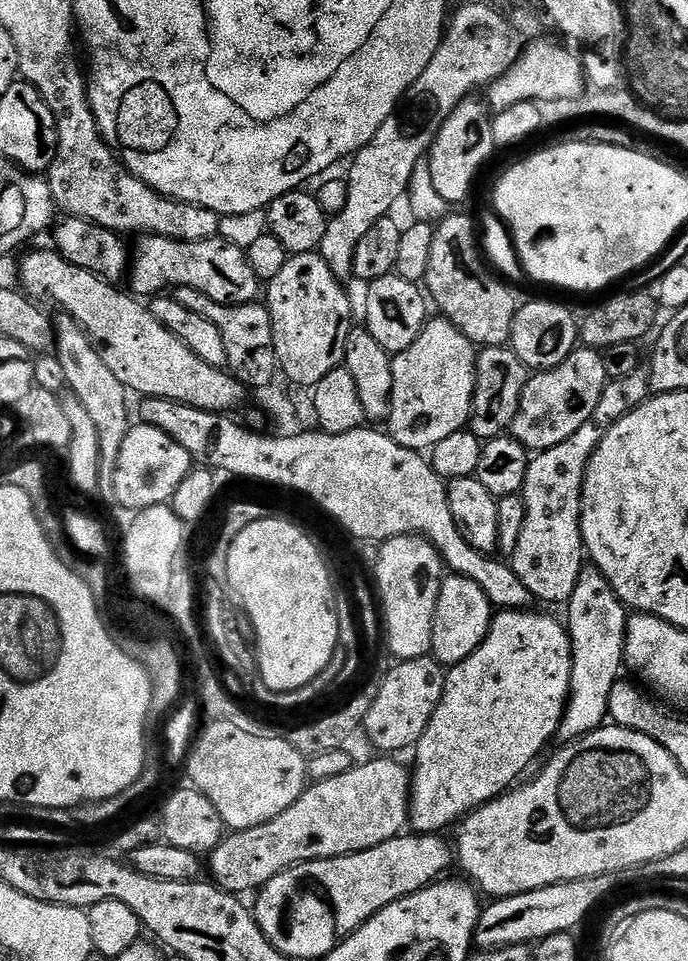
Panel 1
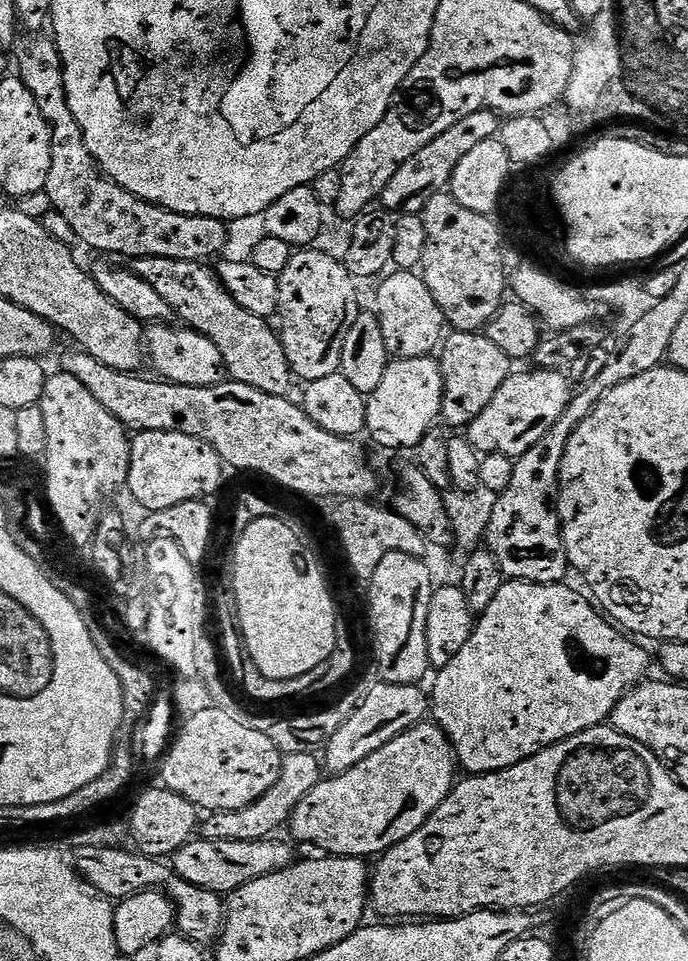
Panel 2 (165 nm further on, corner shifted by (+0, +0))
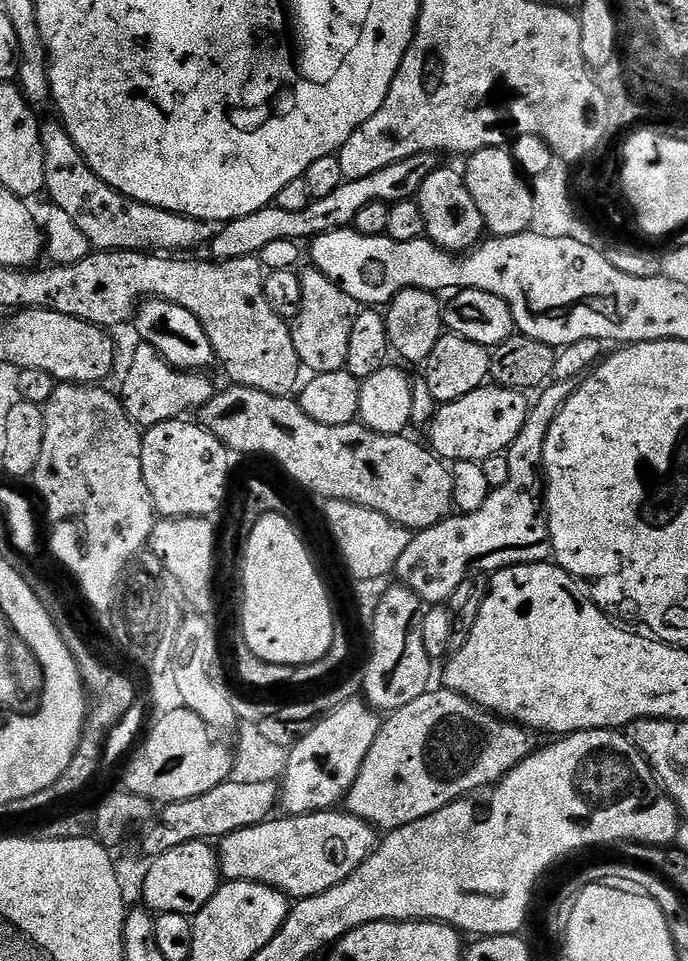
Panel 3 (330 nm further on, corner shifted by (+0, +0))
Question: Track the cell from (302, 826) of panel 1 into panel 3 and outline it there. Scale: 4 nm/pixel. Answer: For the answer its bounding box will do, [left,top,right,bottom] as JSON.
[347,688,538,830]

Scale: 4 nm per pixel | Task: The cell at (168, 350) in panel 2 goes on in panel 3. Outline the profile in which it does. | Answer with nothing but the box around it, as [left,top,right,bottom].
[118,342,218,430]

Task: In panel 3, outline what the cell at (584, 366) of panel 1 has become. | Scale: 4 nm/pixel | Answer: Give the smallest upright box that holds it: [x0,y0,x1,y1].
[427,386,530,462]

